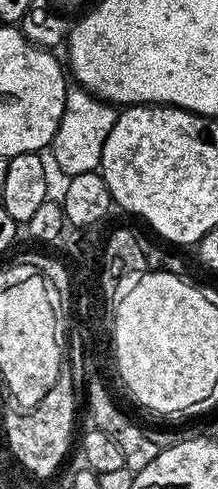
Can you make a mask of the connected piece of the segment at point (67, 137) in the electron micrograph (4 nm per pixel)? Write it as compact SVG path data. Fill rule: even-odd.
M79 86L68 89L66 106L62 110L62 118L58 122L58 130L50 145L50 153L56 159L58 167L64 171L65 177L86 174L99 169L102 158L102 146L106 146L106 138L110 138L110 130L114 130L117 109L106 100L100 100Z

